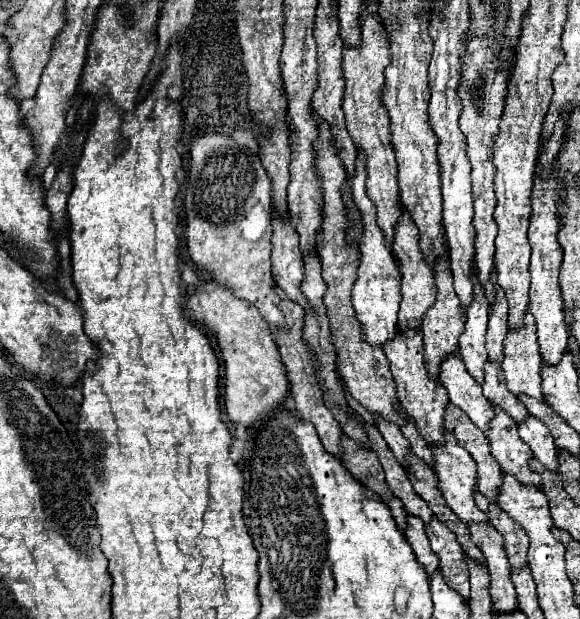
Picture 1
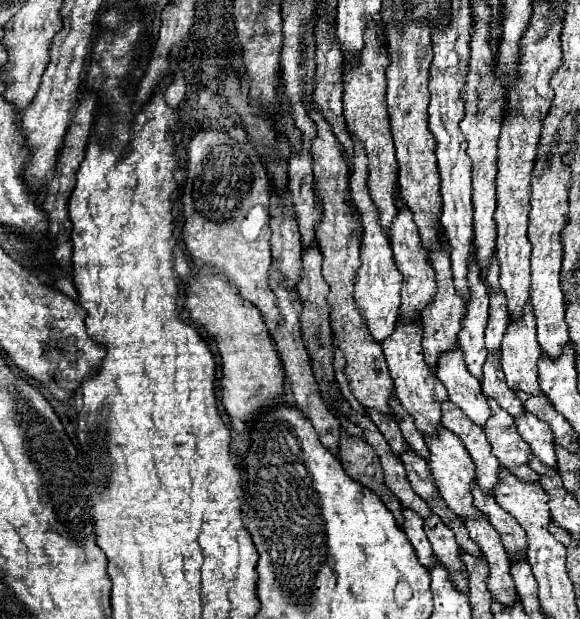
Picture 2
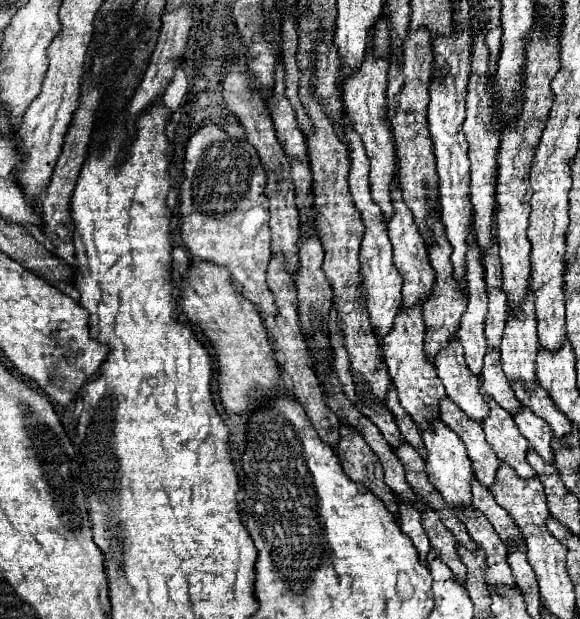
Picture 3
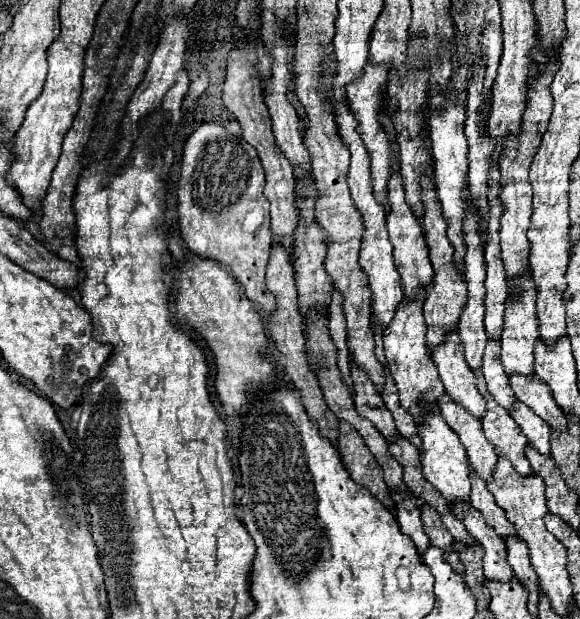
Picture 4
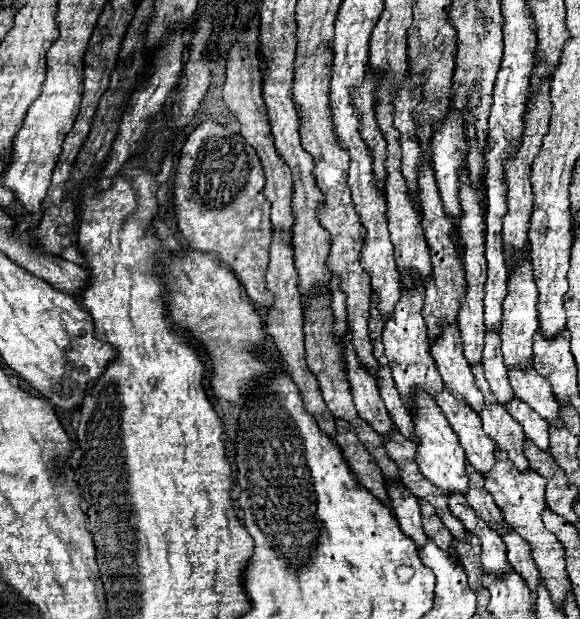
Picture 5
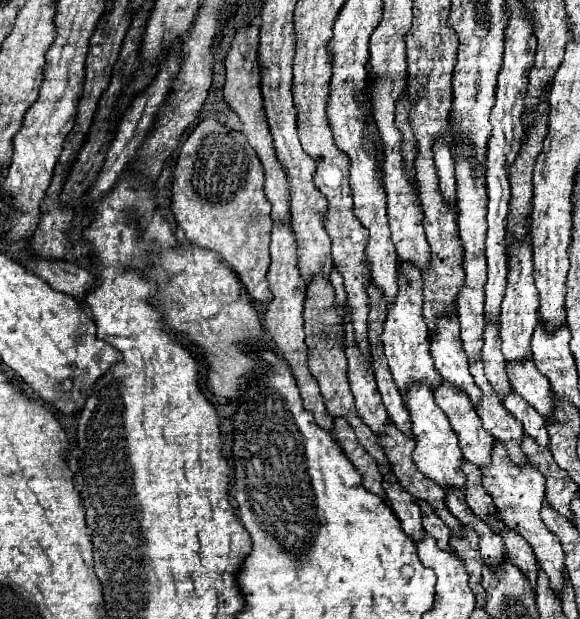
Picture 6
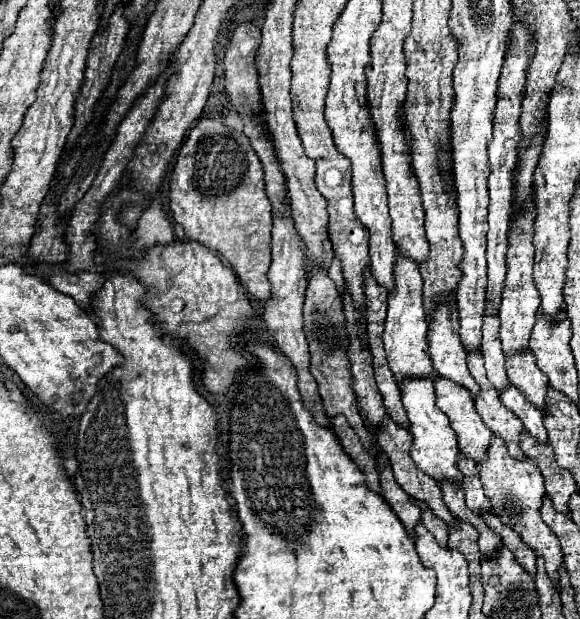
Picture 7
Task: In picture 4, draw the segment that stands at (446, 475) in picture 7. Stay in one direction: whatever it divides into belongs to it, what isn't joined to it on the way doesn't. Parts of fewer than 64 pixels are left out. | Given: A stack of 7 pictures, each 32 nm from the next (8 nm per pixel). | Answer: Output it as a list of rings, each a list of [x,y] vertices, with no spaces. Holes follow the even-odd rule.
[[[438,408],[430,410],[428,416],[424,416],[422,424],[418,424],[418,436],[422,436],[422,472],[428,482],[434,484],[434,488],[448,500],[448,504],[454,502],[468,502],[470,500],[470,462],[466,456],[464,444],[458,440],[456,432],[444,424]]]

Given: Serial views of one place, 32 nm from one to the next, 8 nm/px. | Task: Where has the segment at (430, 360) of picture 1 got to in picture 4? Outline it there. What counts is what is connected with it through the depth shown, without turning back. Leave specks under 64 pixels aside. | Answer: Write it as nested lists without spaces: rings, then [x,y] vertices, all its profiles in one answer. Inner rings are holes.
[[[426,178],[422,182],[422,188],[424,188],[422,200],[426,204],[426,216],[422,222],[424,222],[424,230],[426,230],[426,244],[430,250],[430,262],[434,268],[434,282],[432,282],[432,288],[428,288],[428,296],[424,300],[424,320],[428,326],[426,342],[428,342],[428,352],[432,354],[440,344],[444,344],[450,330],[458,328],[460,312],[464,310],[464,304],[466,304],[466,284],[464,284],[464,276],[460,272],[456,272],[456,266],[452,260],[454,248],[446,238],[446,220],[442,218],[438,194],[436,194],[430,178]]]

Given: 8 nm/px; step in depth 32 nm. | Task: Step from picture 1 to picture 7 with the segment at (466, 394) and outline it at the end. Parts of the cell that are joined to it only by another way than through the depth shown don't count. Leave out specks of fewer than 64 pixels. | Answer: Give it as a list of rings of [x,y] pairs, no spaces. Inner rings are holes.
[[[456,306],[448,308],[448,312],[436,314],[436,320],[432,320],[432,328],[428,328],[428,344],[430,344],[430,358],[434,364],[434,370],[440,376],[466,388],[476,400],[480,394],[480,388],[466,366],[466,352],[458,336]]]

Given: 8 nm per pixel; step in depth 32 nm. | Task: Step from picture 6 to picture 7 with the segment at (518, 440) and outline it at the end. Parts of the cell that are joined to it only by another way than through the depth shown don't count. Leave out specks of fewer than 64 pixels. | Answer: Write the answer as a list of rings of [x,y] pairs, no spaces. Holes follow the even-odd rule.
[[[482,354],[468,356],[468,368],[474,380],[480,386],[480,396],[476,398],[476,412],[482,416],[486,428],[492,430],[492,434],[500,436],[506,442],[506,448],[514,460],[524,460],[524,452],[520,450],[520,432],[524,430],[520,420],[508,412],[508,408],[502,406],[498,392],[492,388],[492,384],[486,378],[484,372],[484,360]]]

